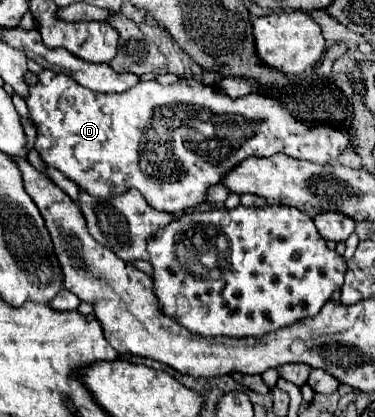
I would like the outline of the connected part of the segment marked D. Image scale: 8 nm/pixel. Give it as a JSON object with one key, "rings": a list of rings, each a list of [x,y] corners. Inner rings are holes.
{"rings":[[[42,70],[38,84],[28,92],[26,104],[38,130],[34,148],[48,166],[62,172],[94,198],[108,198],[136,188],[150,206],[170,214],[196,210],[206,204],[208,188],[250,156],[274,156],[282,152],[298,160],[330,164],[348,146],[350,138],[346,132],[330,126],[308,128],[304,122],[294,120],[282,104],[256,92],[232,100],[214,86],[206,86],[194,78],[182,78],[182,82],[172,86],[162,86],[156,80],[140,82],[122,94],[100,94],[80,86],[66,74]]]}

